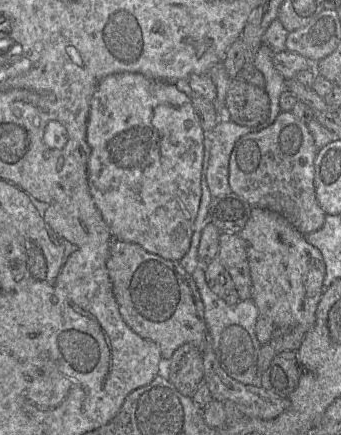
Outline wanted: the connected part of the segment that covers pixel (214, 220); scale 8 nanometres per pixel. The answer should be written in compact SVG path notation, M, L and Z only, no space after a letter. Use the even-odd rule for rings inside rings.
M233 192L211 198L206 224L212 223L221 233L238 234L246 225L252 206Z

